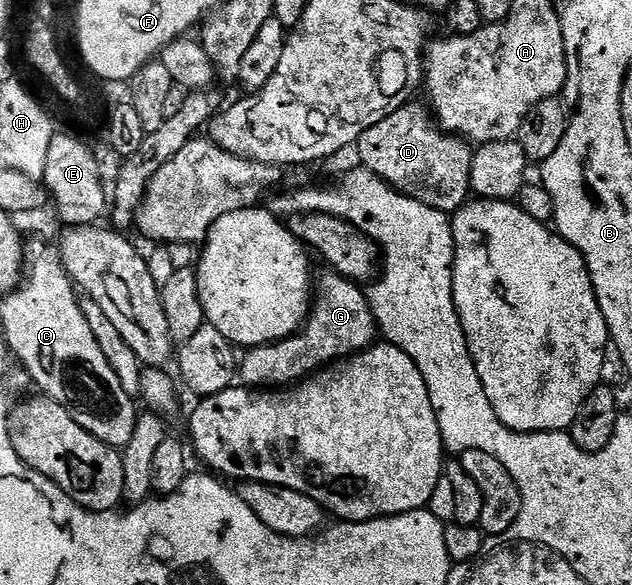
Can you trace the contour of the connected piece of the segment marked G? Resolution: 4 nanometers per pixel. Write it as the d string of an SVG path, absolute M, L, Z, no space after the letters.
M325 271L316 282L309 317L301 330L285 341L248 350L240 358L239 377L245 380L242 382L246 386L261 391L270 387L293 387L314 373L370 348L378 337L377 320L373 317L366 290L358 282L350 281L340 273Z

